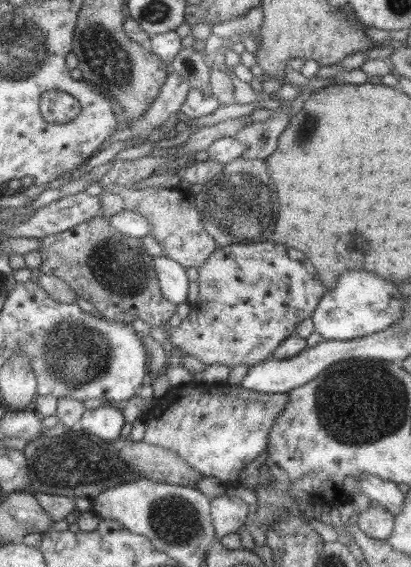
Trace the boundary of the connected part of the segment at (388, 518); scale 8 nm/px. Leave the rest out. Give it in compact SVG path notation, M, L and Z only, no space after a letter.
M379 505L368 506L367 510L355 517L358 529L374 541L386 542L392 535L393 515Z

